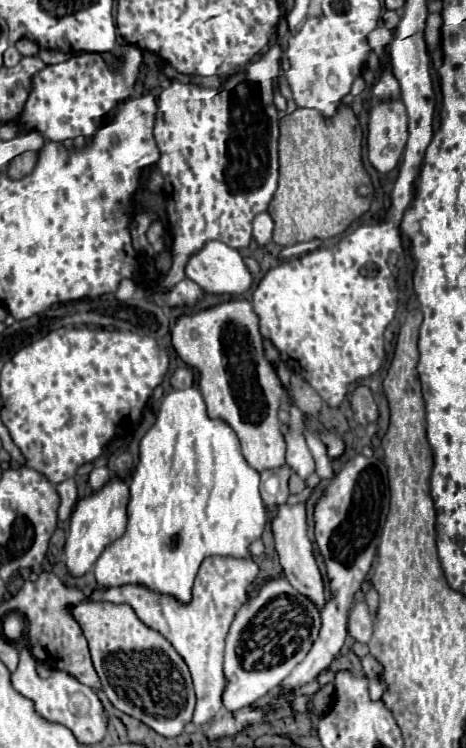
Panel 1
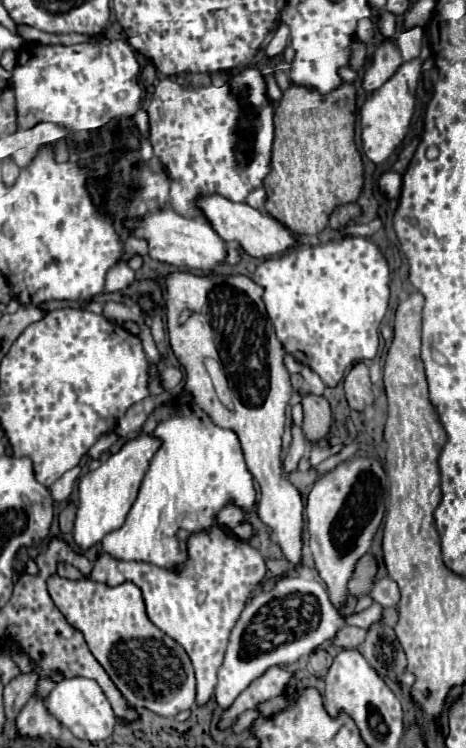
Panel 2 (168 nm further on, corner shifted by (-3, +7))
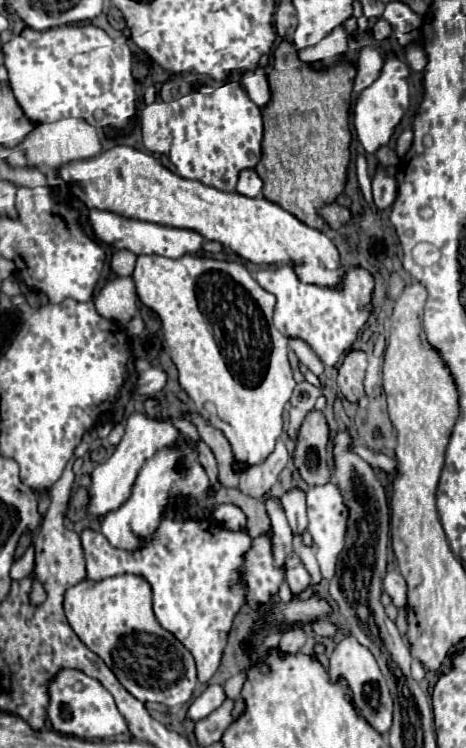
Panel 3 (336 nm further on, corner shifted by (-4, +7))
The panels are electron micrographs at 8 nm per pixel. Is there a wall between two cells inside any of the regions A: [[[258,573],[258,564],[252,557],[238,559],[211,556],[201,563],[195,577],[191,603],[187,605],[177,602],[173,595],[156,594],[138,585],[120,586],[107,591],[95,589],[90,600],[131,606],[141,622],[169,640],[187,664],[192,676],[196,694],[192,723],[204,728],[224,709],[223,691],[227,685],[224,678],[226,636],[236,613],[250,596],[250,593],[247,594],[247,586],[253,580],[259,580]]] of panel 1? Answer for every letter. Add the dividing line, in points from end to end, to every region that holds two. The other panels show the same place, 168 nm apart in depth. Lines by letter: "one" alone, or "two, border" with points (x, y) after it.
A: one

